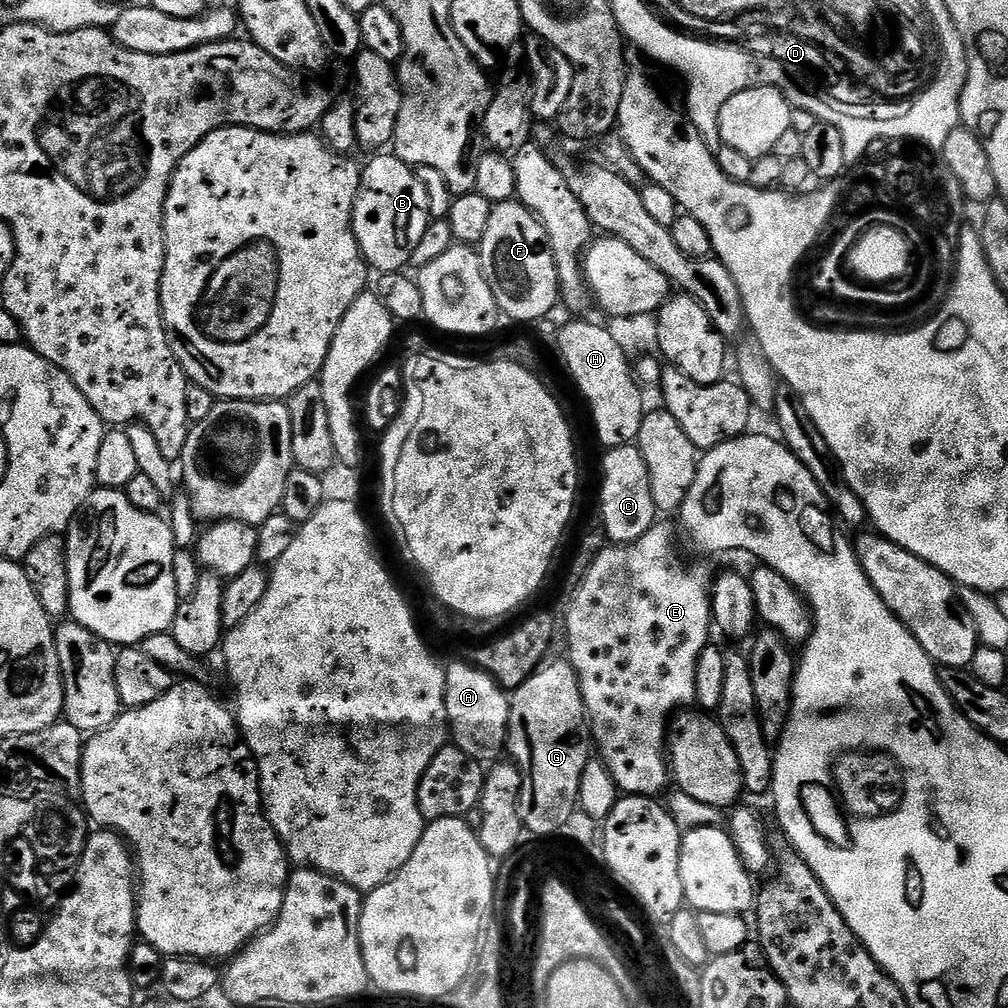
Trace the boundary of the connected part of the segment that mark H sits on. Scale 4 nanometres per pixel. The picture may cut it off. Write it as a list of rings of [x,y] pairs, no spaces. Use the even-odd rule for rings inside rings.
[[[572,318],[557,334],[556,344],[560,347],[560,356],[564,359],[577,390],[584,395],[584,400],[592,411],[592,424],[596,427],[597,438],[604,443],[603,447],[610,449],[631,444],[642,430],[646,405],[630,356],[618,346],[603,323],[591,324],[588,320],[580,319],[584,318]]]

